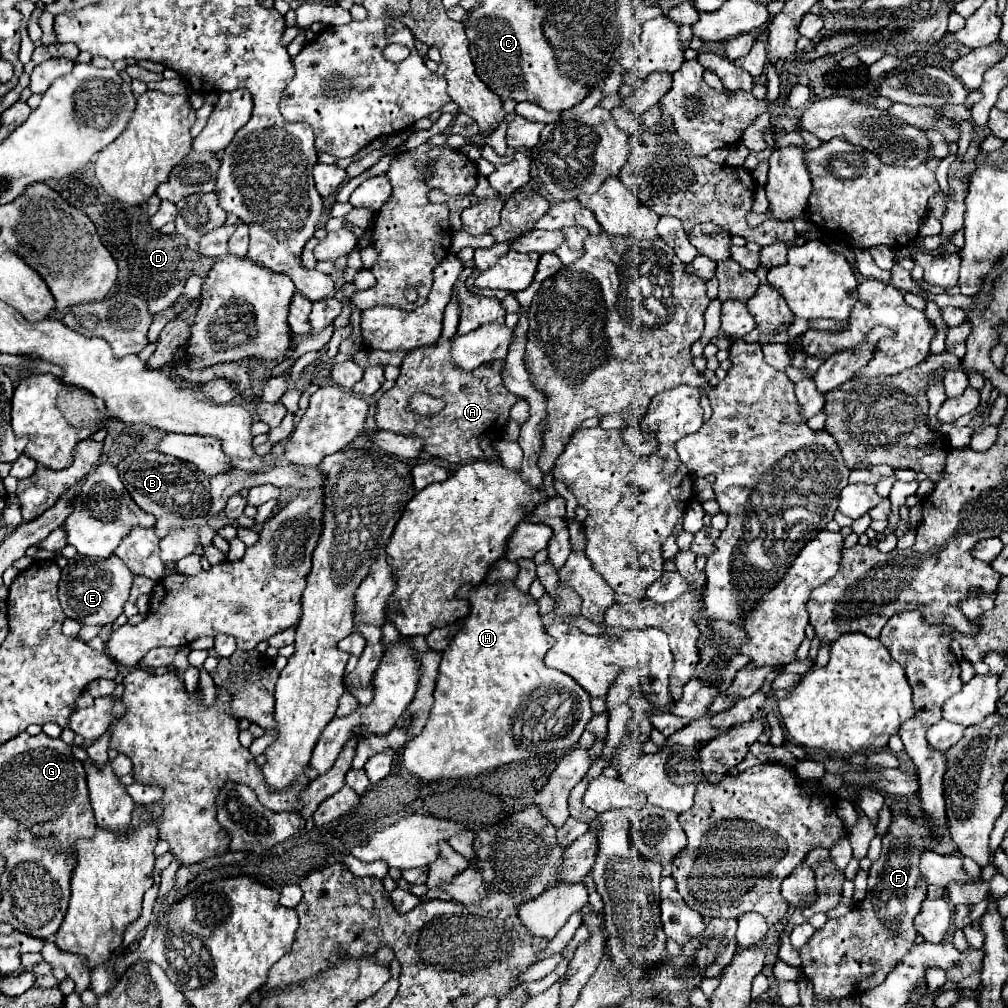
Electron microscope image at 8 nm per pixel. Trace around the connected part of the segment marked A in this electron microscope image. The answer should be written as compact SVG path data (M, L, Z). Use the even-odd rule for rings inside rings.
M441 336L435 346L407 352L395 386L387 390L377 402L375 424L379 430L421 438L425 452L429 452L433 458L447 460L449 464L497 458L497 450L493 448L493 444L499 440L509 420L511 406L521 400L521 396L513 396L503 386L503 366L503 361L496 360L482 364L475 370L461 370L451 360L451 340ZM413 392L443 396L447 406L441 414L433 418L413 416L407 410L407 400Z

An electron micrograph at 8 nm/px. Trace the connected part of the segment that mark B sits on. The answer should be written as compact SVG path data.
M147 452L131 454L117 464L117 470L123 486L139 508L157 518L155 532L159 538L165 538L173 528L199 528L207 524L211 508L209 478L197 466L161 452Z

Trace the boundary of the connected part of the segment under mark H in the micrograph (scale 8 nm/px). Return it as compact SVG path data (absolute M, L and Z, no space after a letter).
M513 580L497 584L481 582L477 586L463 584L457 596L467 596L471 610L463 618L463 626L453 642L441 654L431 716L423 732L405 744L405 768L425 780L467 778L489 772L499 764L573 748L593 716L591 702L587 706L577 706L577 682L571 676L545 666L543 656L555 640L545 632L537 600L515 588Z

